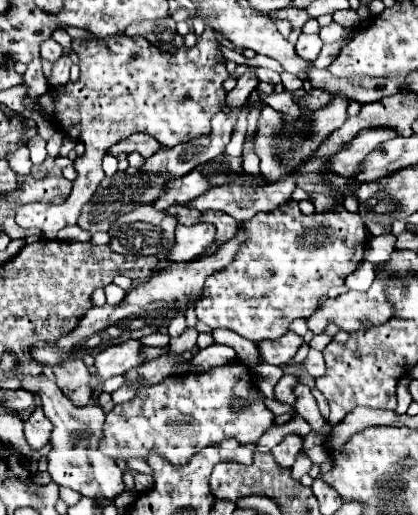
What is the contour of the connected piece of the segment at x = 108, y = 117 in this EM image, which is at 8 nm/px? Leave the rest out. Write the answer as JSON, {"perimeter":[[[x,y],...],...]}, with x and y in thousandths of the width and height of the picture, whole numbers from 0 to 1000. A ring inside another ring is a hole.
{"perimeter":[[[493,49],[474,72],[474,87],[426,95],[421,103],[392,103],[344,72],[273,68],[254,76],[172,76],[172,99],[191,111],[187,161],[124,169],[91,196],[62,192],[62,208],[115,223],[167,270],[196,274],[203,295],[175,315],[184,346],[167,383],[144,402],[115,402],[105,394],[53,398],[38,414],[38,433],[62,445],[96,445],[110,464],[134,464],[148,441],[177,437],[196,402],[251,346],[244,309],[258,285],[321,254],[373,266],[388,285],[416,285],[498,258],[502,231],[536,208],[541,177],[531,161],[550,148],[517,68],[522,64]]]}

